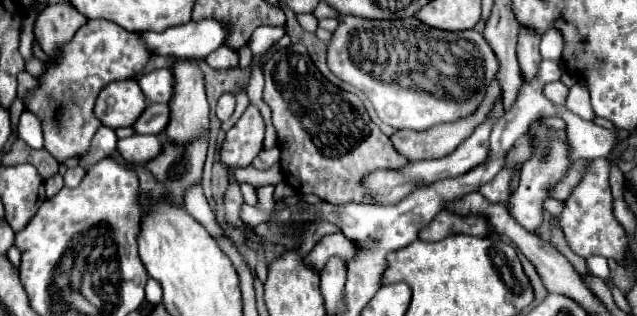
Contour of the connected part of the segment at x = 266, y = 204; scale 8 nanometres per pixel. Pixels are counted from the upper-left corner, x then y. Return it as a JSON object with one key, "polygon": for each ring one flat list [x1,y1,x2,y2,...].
{"polygon":[[269,184,269,186,261,186,261,188,257,190,257,194,259,194,257,208,261,208,261,210,271,210,271,208,275,206,275,202,273,202,273,190,275,190,273,184]]}

